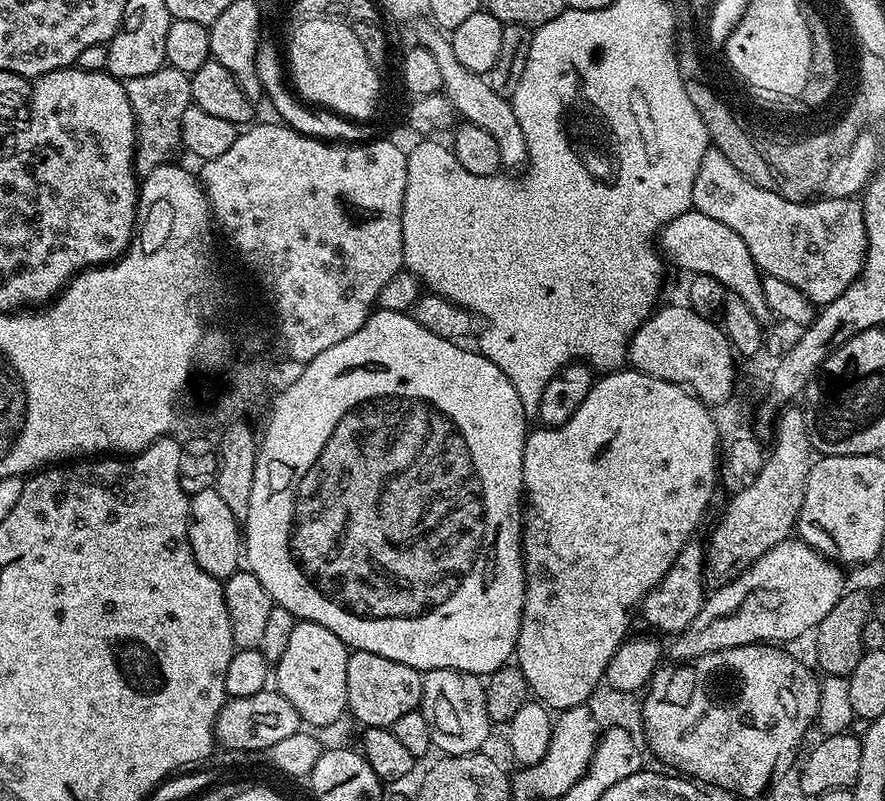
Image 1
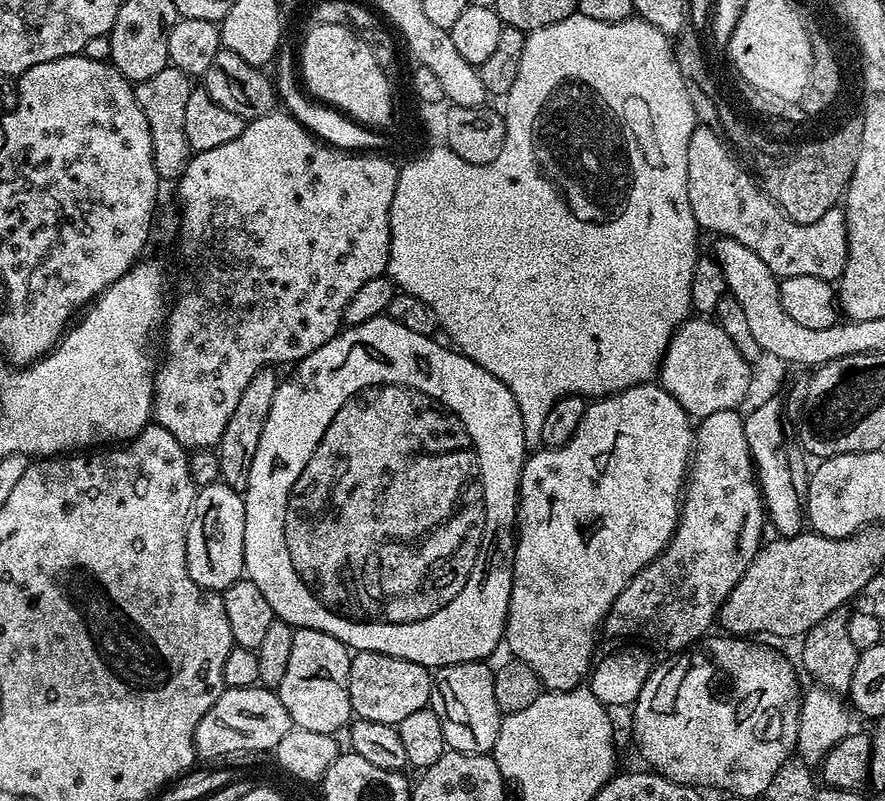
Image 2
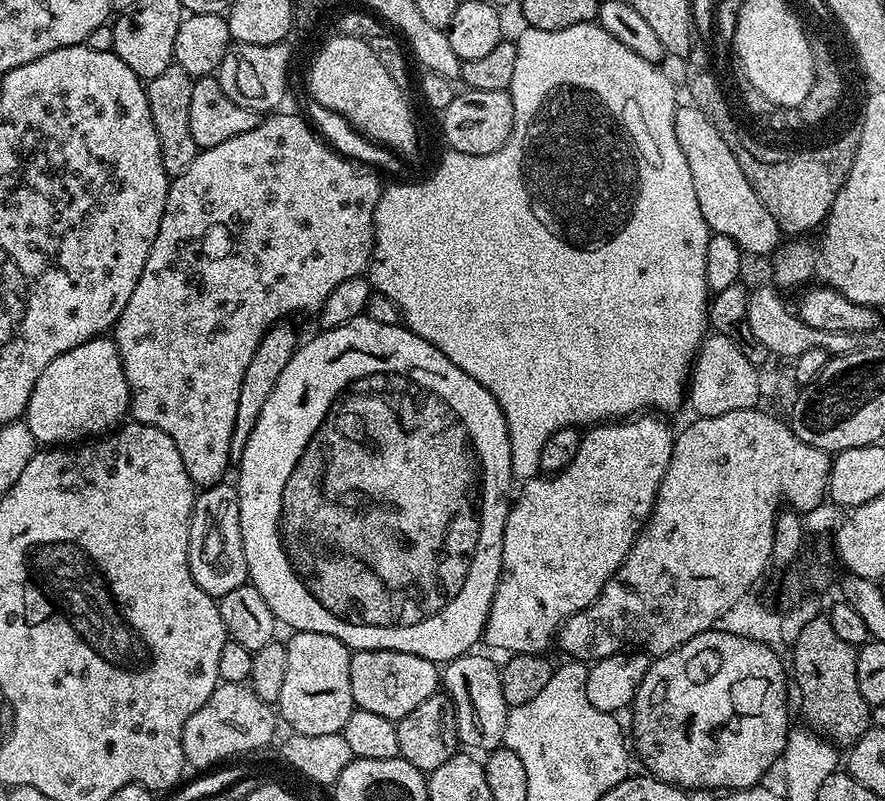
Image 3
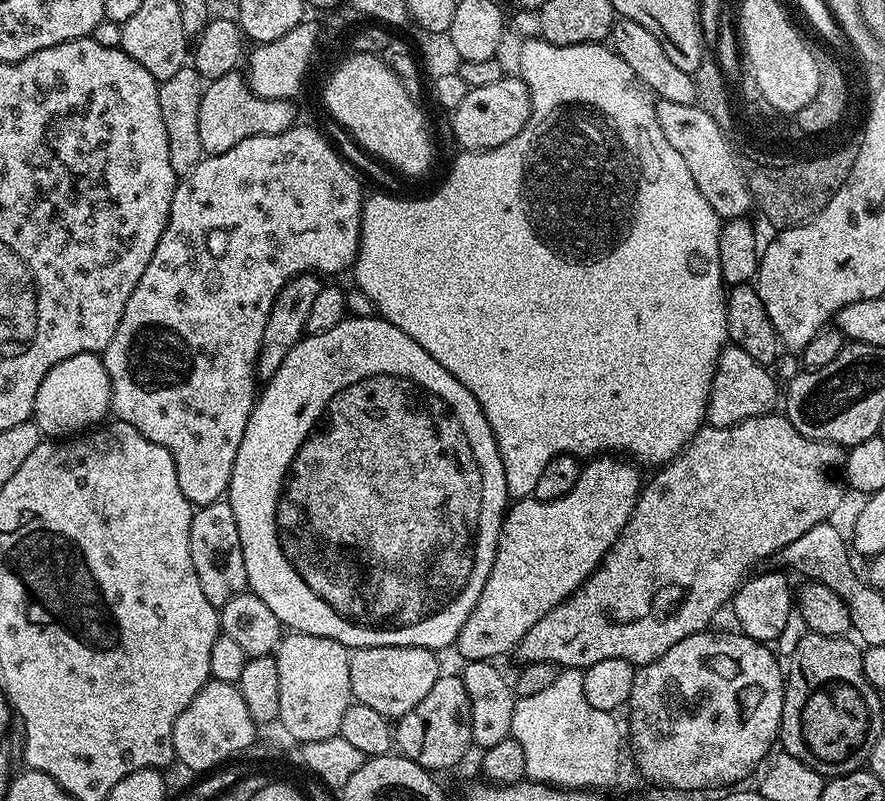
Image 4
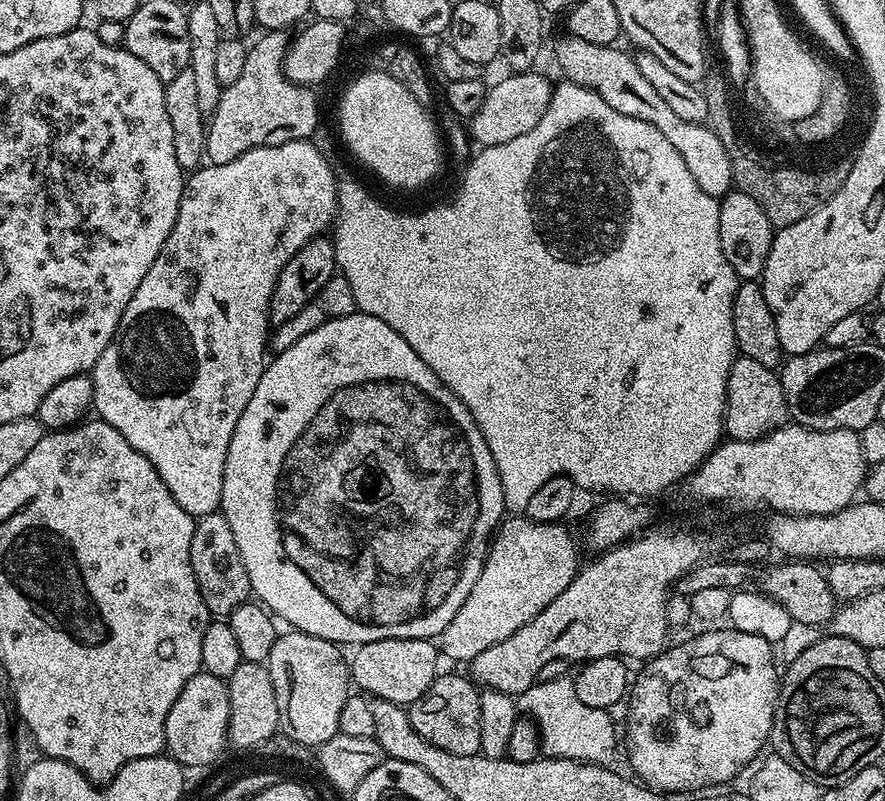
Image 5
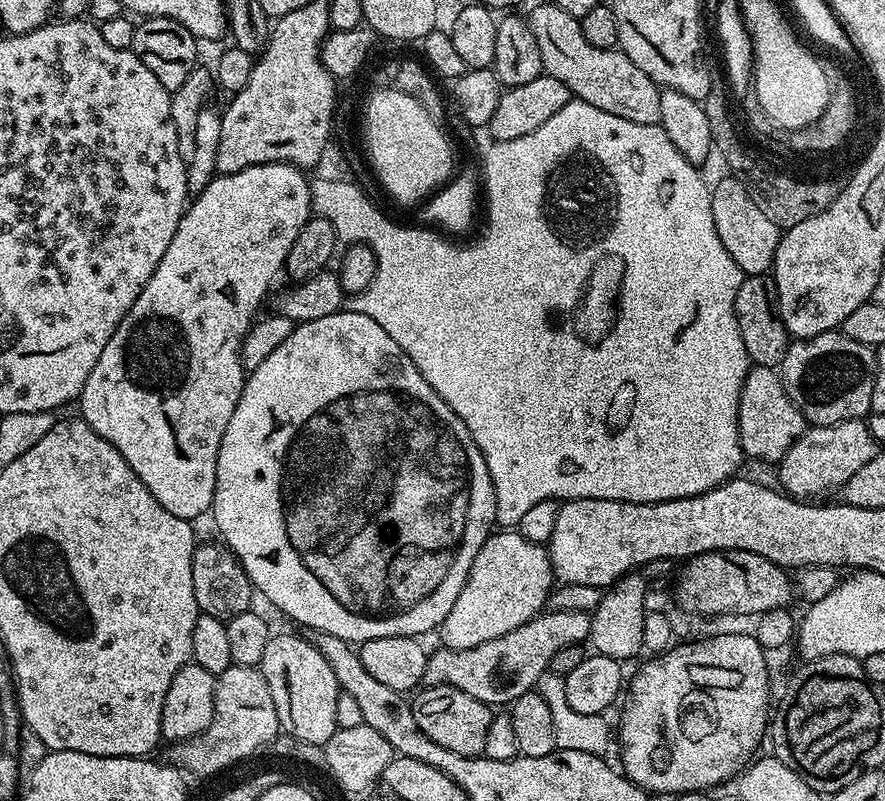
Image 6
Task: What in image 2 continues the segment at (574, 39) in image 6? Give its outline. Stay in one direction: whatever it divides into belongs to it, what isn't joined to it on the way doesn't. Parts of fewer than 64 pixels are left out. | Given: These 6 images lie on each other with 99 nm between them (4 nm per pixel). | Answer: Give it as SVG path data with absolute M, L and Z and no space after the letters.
M696 127L694 134L690 134L690 146L686 152L688 197L690 210L694 210L697 229L704 231L705 228L708 232L716 232L717 237L729 236L742 242L742 246L754 250L754 254L758 254L758 258L762 258L762 262L766 262L766 266L770 266L770 270L778 278L810 274L814 278L822 278L829 282L839 281L848 257L848 231L843 211L835 206L816 222L804 225L802 222L792 221L783 209L763 192L753 173L734 155L725 137L713 128Z

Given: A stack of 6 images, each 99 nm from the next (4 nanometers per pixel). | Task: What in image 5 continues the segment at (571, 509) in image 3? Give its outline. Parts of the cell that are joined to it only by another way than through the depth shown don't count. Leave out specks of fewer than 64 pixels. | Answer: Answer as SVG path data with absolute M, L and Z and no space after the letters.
M523 514L509 515L499 525L488 545L488 556L482 574L478 574L478 582L474 582L470 594L466 594L466 602L458 606L458 614L450 618L450 626L438 637L443 659L445 656L448 660L470 662L478 658L482 650L490 650L494 642L510 638L514 630L542 614L570 586L582 559L575 538L564 527L563 523L534 522Z

